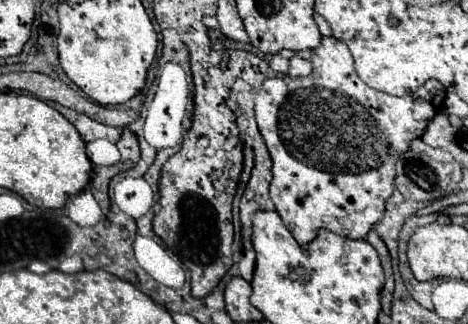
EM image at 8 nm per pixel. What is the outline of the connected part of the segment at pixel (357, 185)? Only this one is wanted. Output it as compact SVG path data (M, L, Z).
M336 38L322 40L322 46L314 50L312 64L314 70L306 78L278 76L266 80L256 98L256 122L274 160L270 198L302 250L314 242L320 230L328 230L350 240L366 238L366 234L382 220L386 201L394 190L394 166L398 156L409 149L411 140L422 137L424 128L434 118L436 108L432 102L436 102L436 92L446 92L446 88L436 80L426 82L414 94L406 96L378 92L358 78L348 46L340 44Z

